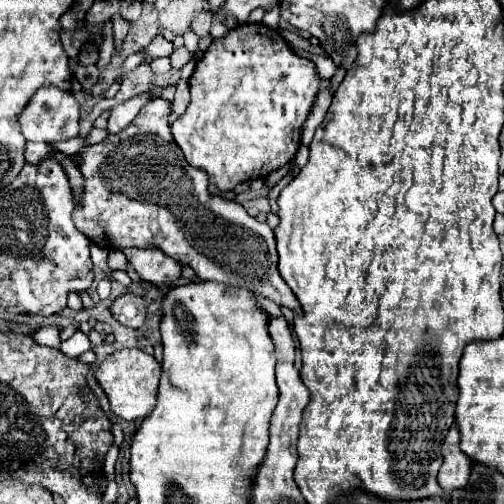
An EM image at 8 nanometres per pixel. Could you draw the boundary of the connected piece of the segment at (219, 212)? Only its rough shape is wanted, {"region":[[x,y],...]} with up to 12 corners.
{"region":[[151,98],[83,148],[75,226],[301,312],[273,230],[209,194]]}

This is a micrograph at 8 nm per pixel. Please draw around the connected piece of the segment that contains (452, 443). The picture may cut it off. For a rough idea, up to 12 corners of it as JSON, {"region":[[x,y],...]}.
{"region":[[457,424],[443,442],[439,486],[449,496],[469,482],[469,458]]}

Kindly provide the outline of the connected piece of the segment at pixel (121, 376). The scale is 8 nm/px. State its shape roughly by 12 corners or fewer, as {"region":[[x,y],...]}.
{"region":[[139,348],[95,370],[111,410],[143,420],[157,400],[161,364]]}

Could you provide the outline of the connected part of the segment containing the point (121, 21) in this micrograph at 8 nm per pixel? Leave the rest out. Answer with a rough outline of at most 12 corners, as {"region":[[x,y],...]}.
{"region":[[115,14],[115,48],[119,48],[129,32],[129,20]]}

